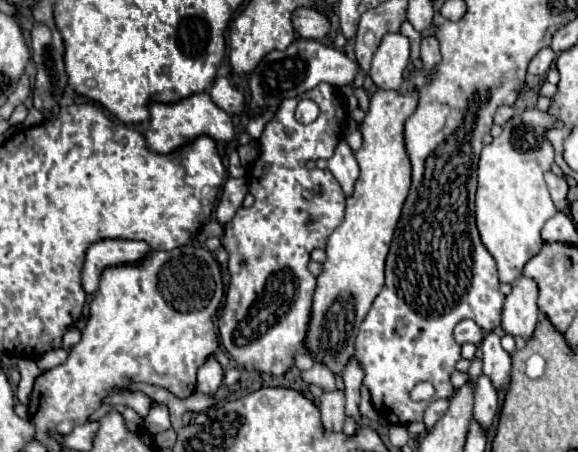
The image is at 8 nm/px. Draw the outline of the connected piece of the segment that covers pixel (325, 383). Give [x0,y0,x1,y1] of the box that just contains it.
[302,362,334,390]

